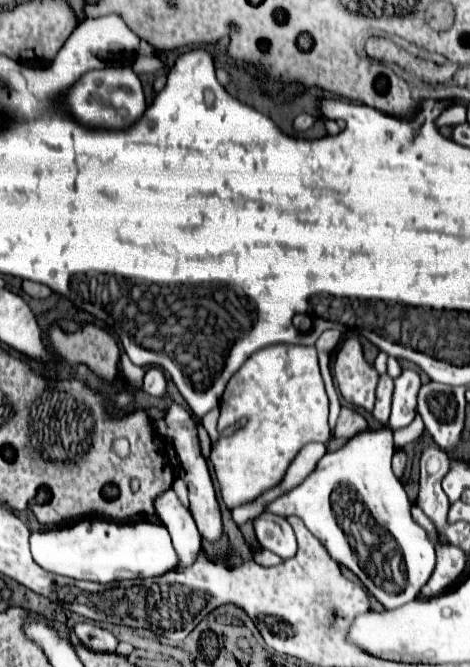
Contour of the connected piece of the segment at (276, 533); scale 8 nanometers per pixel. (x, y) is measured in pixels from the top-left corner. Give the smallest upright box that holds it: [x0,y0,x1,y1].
[253,511,297,559]

